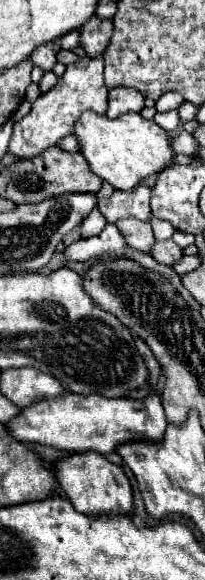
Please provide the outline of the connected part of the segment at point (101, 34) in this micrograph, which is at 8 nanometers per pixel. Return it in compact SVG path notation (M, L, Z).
M93 16L85 26L81 26L81 46L85 48L89 58L101 56L107 50L113 28L115 26L111 20L101 20L97 16Z

